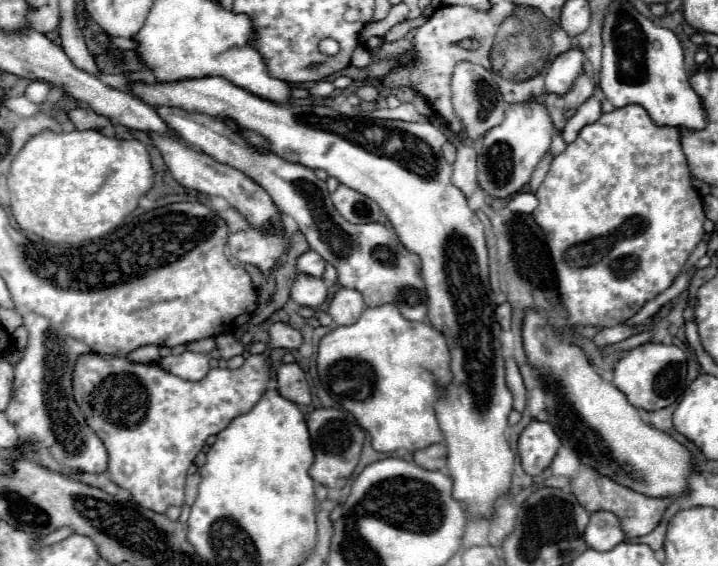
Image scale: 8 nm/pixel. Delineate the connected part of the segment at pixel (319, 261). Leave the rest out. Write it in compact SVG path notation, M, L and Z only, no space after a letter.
M307 251L307 253L303 253L303 255L299 257L299 261L297 261L297 271L299 271L299 273L313 275L313 277L323 277L325 261L323 261L323 257L319 257L319 253Z

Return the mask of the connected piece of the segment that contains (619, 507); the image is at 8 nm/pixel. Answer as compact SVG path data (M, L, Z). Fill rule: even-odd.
M581 467L579 475L569 481L569 491L575 493L577 501L589 513L613 511L621 519L621 527L623 527L627 537L641 537L641 535L651 533L661 523L661 517L663 517L667 503L669 503L669 499L653 499L653 497L647 497L643 493L635 493L633 489L627 489L627 487L611 481L609 477L603 477L601 473L597 473L591 467Z

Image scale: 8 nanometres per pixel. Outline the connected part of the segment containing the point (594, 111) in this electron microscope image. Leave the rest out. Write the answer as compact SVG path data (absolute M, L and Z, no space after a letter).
M589 97L577 111L575 115L571 117L571 121L567 121L567 125L563 127L561 135L565 139L565 143L573 143L577 133L589 125L589 123L595 123L597 119L601 117L601 101L597 97Z

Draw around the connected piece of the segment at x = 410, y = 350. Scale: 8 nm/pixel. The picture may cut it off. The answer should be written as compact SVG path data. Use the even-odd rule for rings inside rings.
M395 305L365 309L357 323L335 327L321 339L317 371L325 391L371 435L371 445L375 451L417 451L433 443L443 443L443 433L439 429L433 405L439 395L437 383L445 385L451 381L449 349L445 337L429 323L407 321L395 309Z

